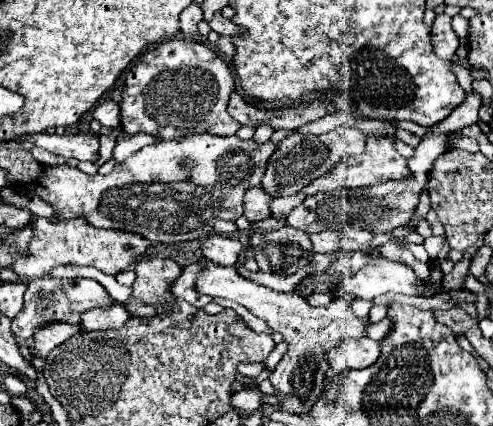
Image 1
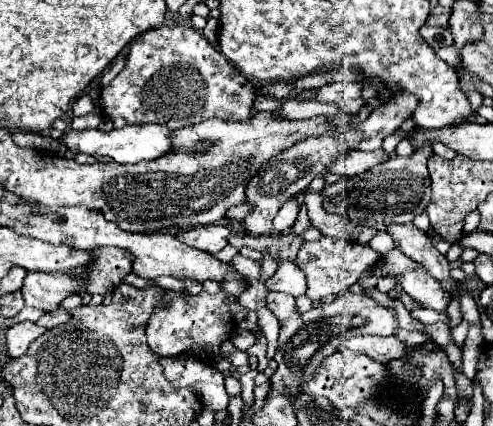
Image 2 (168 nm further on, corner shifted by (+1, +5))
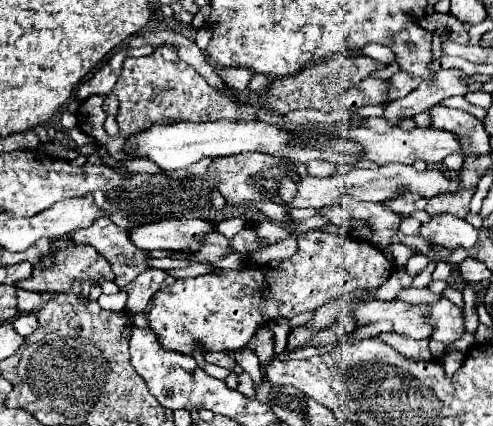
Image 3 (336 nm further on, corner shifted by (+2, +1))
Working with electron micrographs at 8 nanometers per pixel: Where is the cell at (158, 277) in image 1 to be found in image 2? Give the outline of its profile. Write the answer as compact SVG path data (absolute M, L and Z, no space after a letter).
M98 247L94 249L94 255L96 255L96 261L86 273L90 275L90 283L86 291L100 293L104 297L112 293L120 283L124 283L124 277L132 273L134 255L118 247Z

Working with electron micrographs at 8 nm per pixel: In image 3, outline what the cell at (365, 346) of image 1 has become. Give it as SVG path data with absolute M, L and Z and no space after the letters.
M393 331L379 335L379 339L389 343L391 347L395 347L405 357L413 357L413 359L431 359L433 357L431 351L429 351L429 339L415 341L411 337L405 337L405 335L399 335L399 333L393 333Z

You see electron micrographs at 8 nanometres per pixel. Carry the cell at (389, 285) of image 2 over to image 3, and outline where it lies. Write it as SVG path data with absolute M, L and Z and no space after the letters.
M417 253L417 255L414 255L405 263L405 269L407 269L409 275L415 277L415 275L419 275L419 271L421 271L423 267L426 267L429 262L427 257Z

